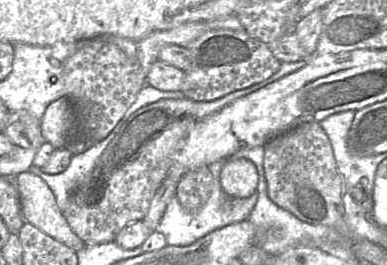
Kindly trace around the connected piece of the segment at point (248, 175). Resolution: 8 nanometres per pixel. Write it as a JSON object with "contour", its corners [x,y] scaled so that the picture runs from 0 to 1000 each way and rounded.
{"contour":[[[594,596],[568,649],[568,698],[592,743],[638,747],[664,721],[667,645],[659,619],[633,596]]]}

